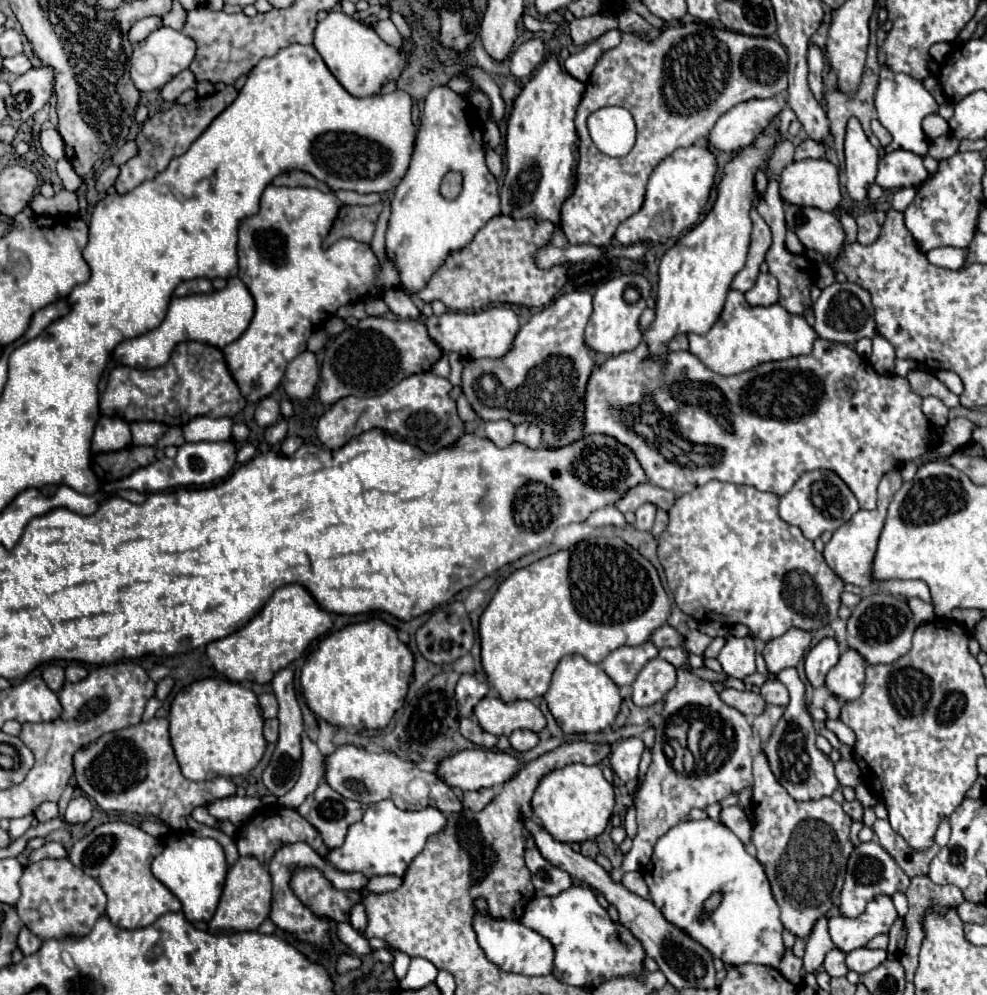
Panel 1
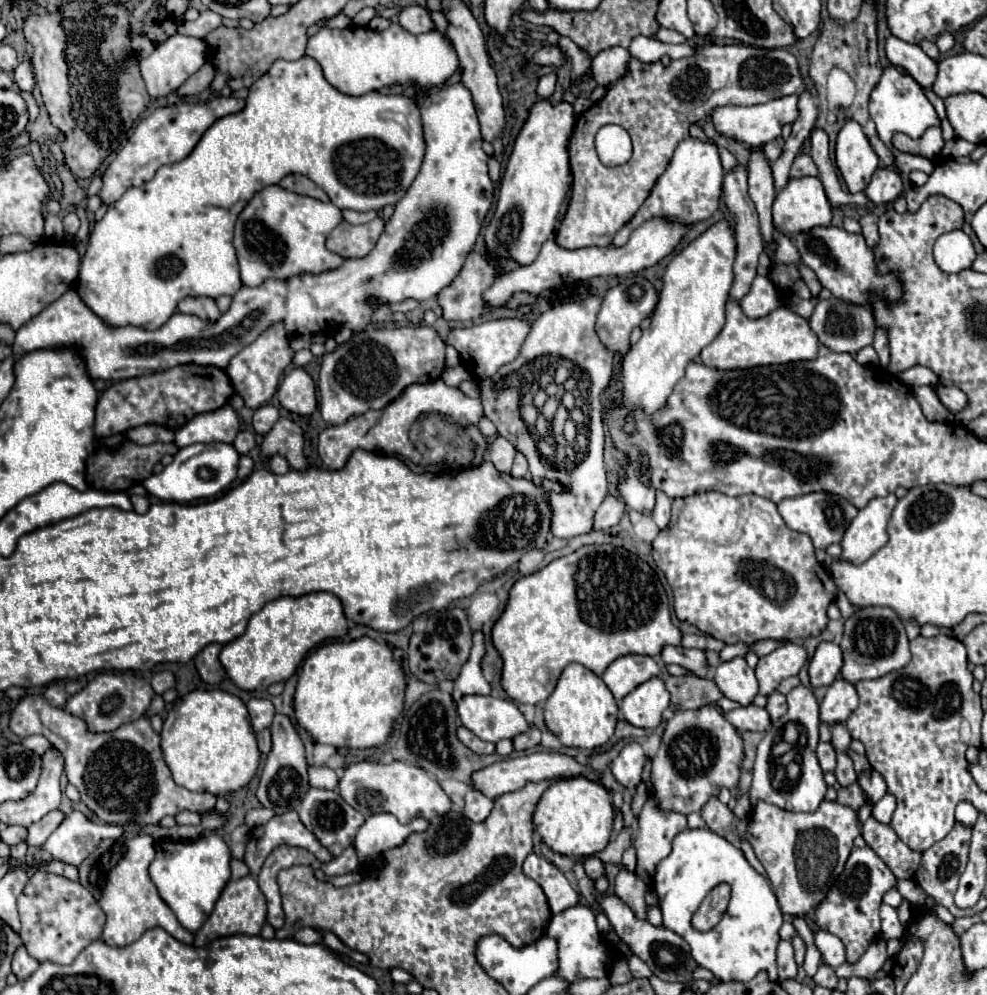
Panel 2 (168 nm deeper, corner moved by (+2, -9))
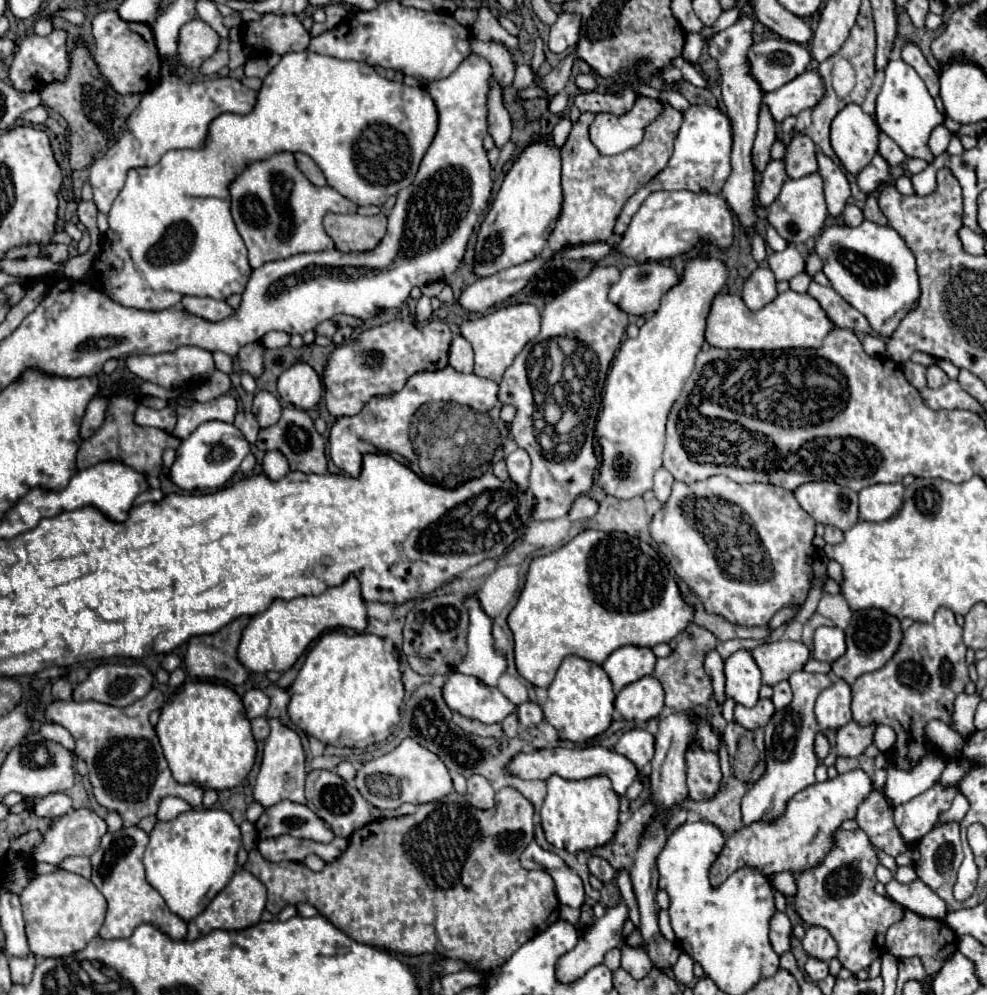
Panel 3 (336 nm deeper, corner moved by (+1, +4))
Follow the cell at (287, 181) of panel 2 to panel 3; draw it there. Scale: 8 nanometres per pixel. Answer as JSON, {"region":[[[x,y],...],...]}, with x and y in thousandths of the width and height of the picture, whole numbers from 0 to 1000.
{"region":[[[301,153],[301,155],[299,155],[299,161],[301,161],[301,169],[311,177],[311,181],[315,181],[319,187],[331,187],[325,169],[323,169],[311,155]]]}

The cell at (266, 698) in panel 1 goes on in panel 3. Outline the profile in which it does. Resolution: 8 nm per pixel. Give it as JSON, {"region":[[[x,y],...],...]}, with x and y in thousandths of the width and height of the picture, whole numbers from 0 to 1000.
{"region":[[[252,693],[246,699],[246,708],[248,708],[248,716],[250,722],[256,724],[260,720],[268,720],[273,714],[273,699],[264,693]]]}

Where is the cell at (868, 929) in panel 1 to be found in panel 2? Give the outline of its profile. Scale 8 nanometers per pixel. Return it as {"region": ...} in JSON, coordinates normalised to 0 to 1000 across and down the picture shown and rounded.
{"region":[[[829,934],[825,938],[825,948],[833,960],[833,968],[841,970],[843,974],[847,974],[849,970],[853,970],[857,966],[857,956],[853,946],[849,946],[849,942],[845,942],[843,938],[837,938],[833,934]]]}

